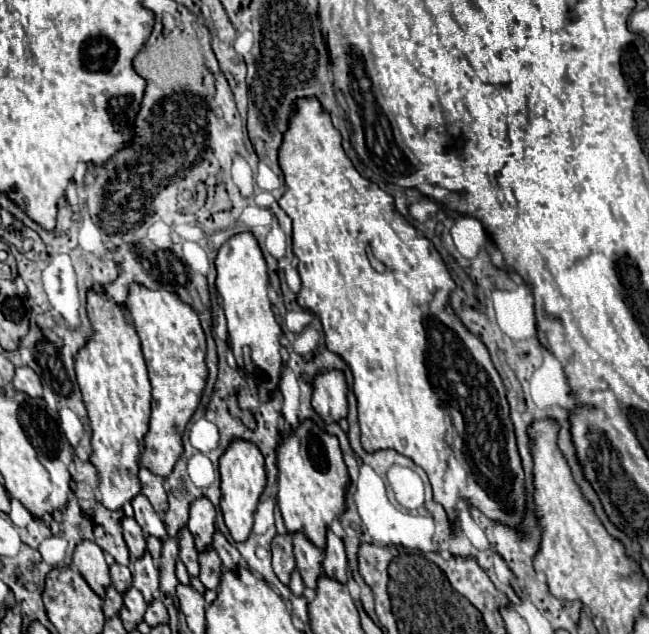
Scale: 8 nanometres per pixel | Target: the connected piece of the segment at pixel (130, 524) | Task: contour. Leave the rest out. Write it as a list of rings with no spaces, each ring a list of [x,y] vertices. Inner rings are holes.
[[[122,517],[120,519],[122,525],[122,533],[124,533],[124,541],[130,549],[130,557],[136,559],[138,555],[142,555],[142,551],[146,549],[146,541],[144,541],[144,533],[140,529],[140,525],[134,521],[134,517]]]

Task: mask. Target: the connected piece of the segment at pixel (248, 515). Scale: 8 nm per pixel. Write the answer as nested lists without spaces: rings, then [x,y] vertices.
[[[232,439],[228,449],[220,457],[220,507],[226,521],[226,527],[230,529],[234,541],[246,541],[246,537],[252,531],[252,513],[258,505],[258,499],[266,485],[266,469],[264,459],[258,447],[246,439]]]

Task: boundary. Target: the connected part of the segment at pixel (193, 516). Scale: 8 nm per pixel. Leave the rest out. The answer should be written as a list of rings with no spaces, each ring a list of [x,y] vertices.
[[[198,497],[190,503],[188,529],[194,535],[194,543],[198,551],[204,551],[212,543],[214,519],[216,519],[216,511],[208,497]]]

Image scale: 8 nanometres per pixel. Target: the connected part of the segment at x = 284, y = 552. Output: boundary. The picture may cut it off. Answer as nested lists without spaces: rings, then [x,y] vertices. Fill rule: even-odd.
[[[276,535],[272,541],[272,567],[276,577],[282,583],[290,581],[290,573],[294,571],[294,553],[288,535]]]

